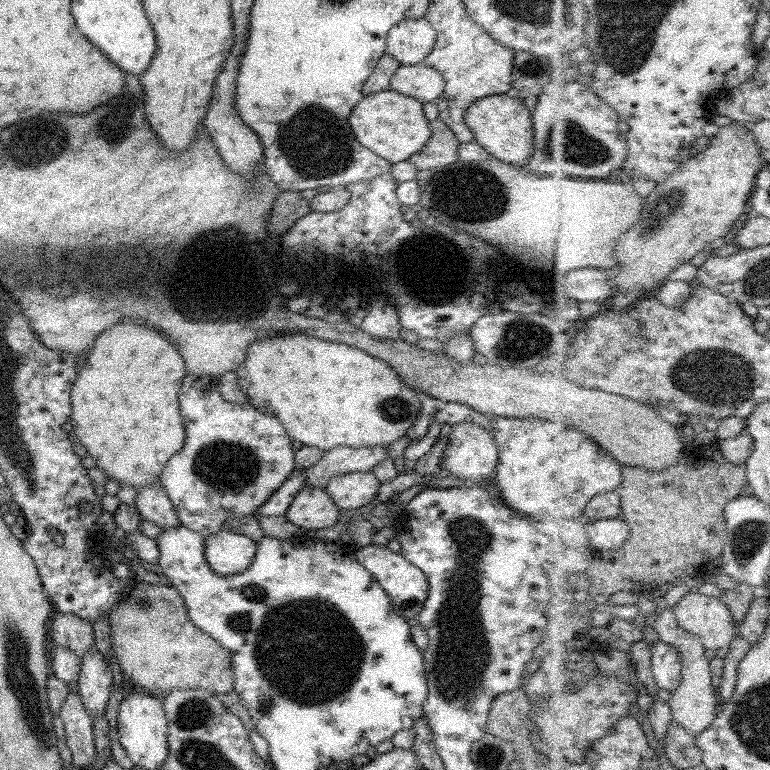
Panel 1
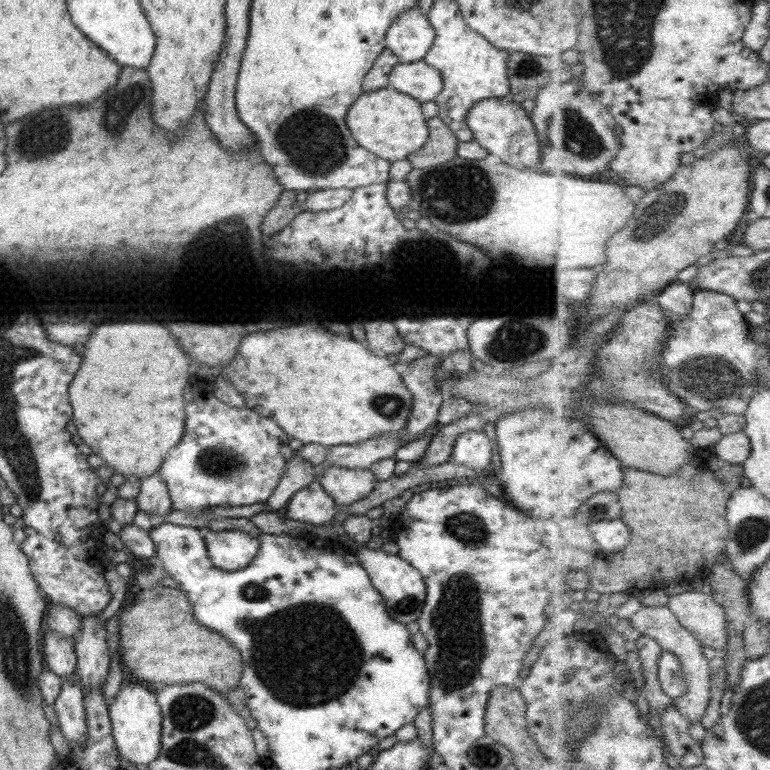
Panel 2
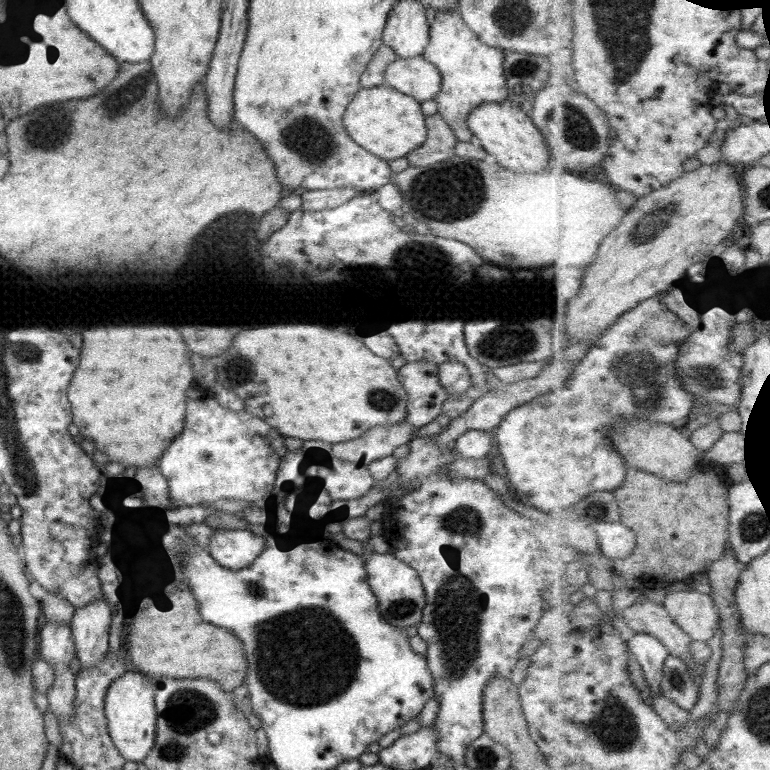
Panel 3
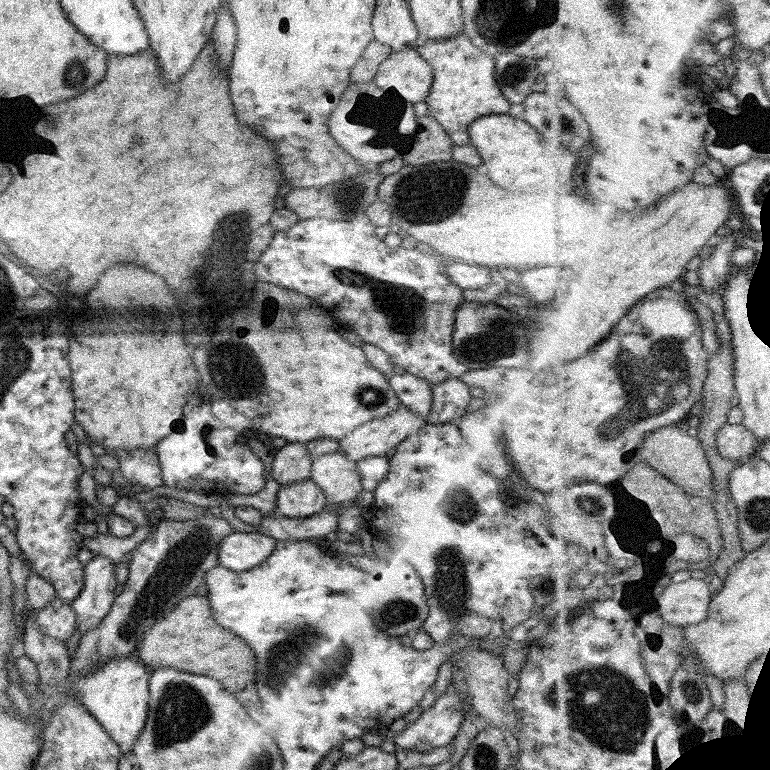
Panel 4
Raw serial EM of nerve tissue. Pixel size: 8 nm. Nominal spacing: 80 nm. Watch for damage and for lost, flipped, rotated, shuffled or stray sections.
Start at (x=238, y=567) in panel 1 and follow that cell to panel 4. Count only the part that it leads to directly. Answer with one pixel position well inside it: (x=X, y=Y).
(x=239, y=552)

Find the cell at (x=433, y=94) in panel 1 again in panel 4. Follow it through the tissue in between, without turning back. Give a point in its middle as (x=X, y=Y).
(x=404, y=75)

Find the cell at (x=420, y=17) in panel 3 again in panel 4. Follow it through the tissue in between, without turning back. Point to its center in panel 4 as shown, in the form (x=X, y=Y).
(x=391, y=22)

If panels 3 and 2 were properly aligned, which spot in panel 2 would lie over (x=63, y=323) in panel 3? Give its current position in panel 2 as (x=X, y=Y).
(x=63, y=323)

